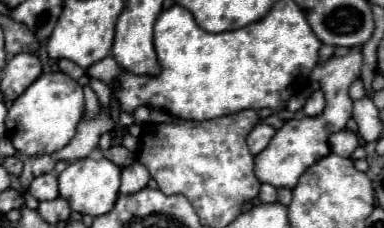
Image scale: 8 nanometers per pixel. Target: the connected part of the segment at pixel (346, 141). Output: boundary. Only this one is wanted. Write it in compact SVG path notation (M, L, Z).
M343 129L329 137L329 145L331 145L331 151L337 153L339 157L351 157L351 153L359 147L359 141L355 133L351 133L349 129Z

